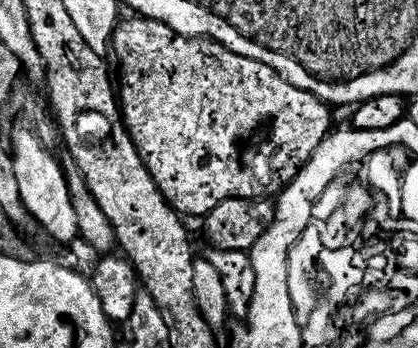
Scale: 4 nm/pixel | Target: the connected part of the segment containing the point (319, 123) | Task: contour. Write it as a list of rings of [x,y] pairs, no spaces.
[[[135,16],[132,19],[118,27],[113,41],[113,54],[119,57],[117,78],[121,83],[117,97],[123,125],[163,199],[180,215],[206,216],[225,200],[267,200],[281,195],[332,133],[332,107],[289,84],[273,68],[249,60],[219,42],[186,38],[152,18]]]

